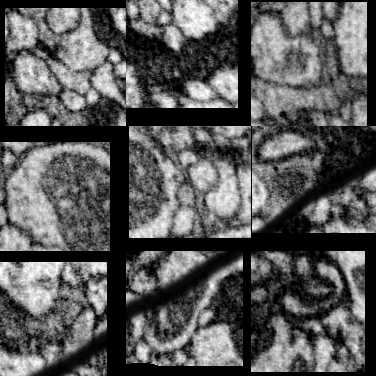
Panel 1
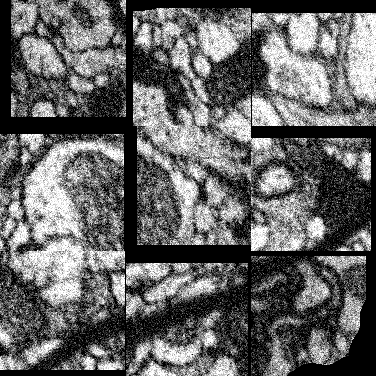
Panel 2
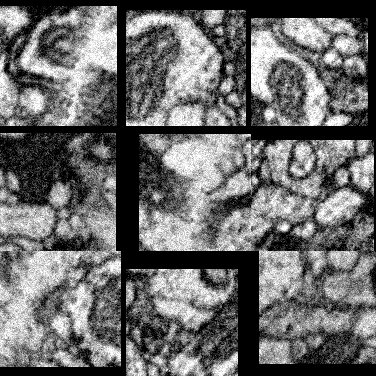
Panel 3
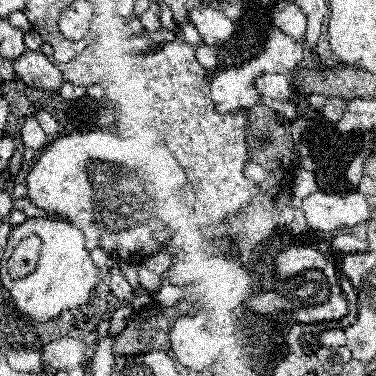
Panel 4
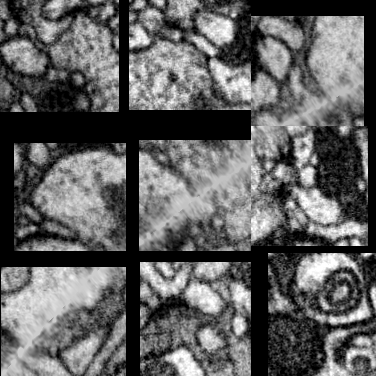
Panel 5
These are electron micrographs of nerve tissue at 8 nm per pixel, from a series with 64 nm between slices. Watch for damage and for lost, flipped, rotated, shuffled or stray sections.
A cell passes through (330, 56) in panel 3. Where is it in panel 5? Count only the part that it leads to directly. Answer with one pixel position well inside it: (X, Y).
(198, 296)

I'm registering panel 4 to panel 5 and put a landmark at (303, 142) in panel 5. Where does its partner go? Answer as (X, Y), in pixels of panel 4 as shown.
(300, 145)

